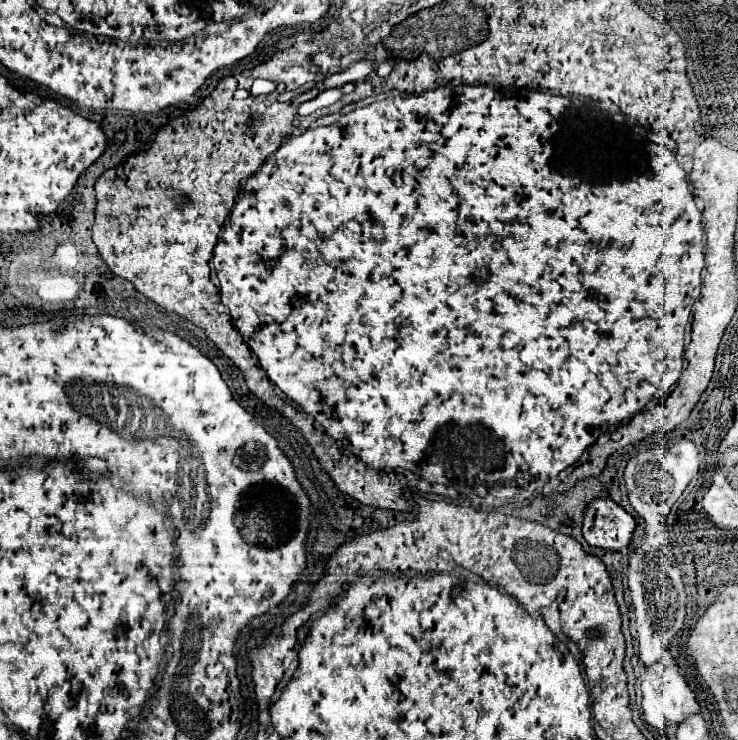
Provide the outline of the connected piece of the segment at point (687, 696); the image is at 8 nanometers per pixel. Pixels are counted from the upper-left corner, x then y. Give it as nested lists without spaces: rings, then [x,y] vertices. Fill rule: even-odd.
[[[665,652],[659,662],[645,668],[641,690],[643,690],[643,710],[645,710],[647,720],[651,720],[651,724],[657,716],[663,716],[669,722],[679,724],[681,718],[699,712],[697,698],[695,698],[693,690],[687,686],[685,678],[681,676],[681,672],[679,672],[679,668],[677,668],[677,664],[675,664],[675,660],[671,658],[669,652]]]

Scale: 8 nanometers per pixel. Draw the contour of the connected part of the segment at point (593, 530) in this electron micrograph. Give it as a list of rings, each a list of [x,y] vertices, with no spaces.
[[[595,498],[585,510],[583,536],[591,546],[621,550],[629,544],[633,530],[633,516],[619,508],[611,498]]]

